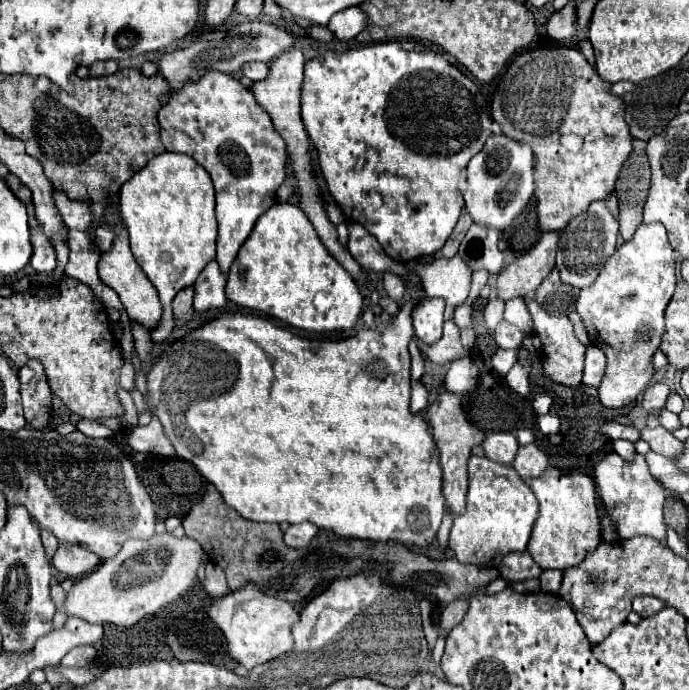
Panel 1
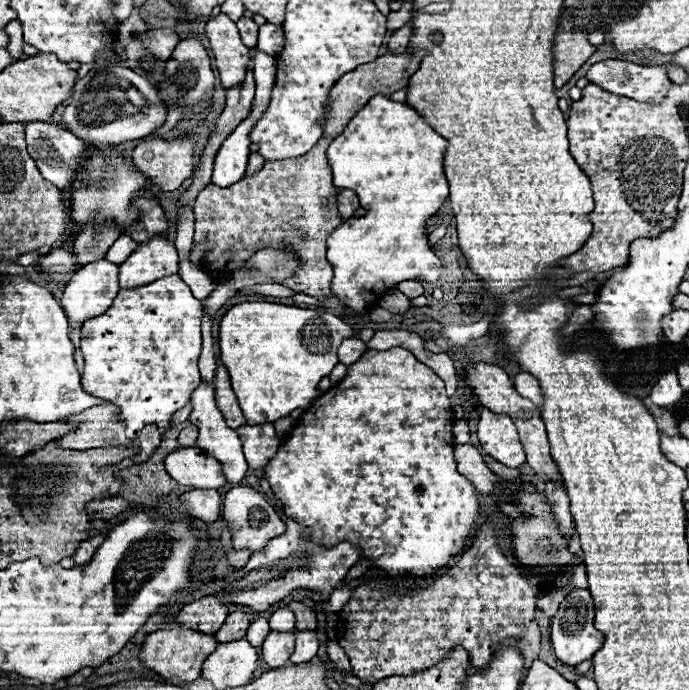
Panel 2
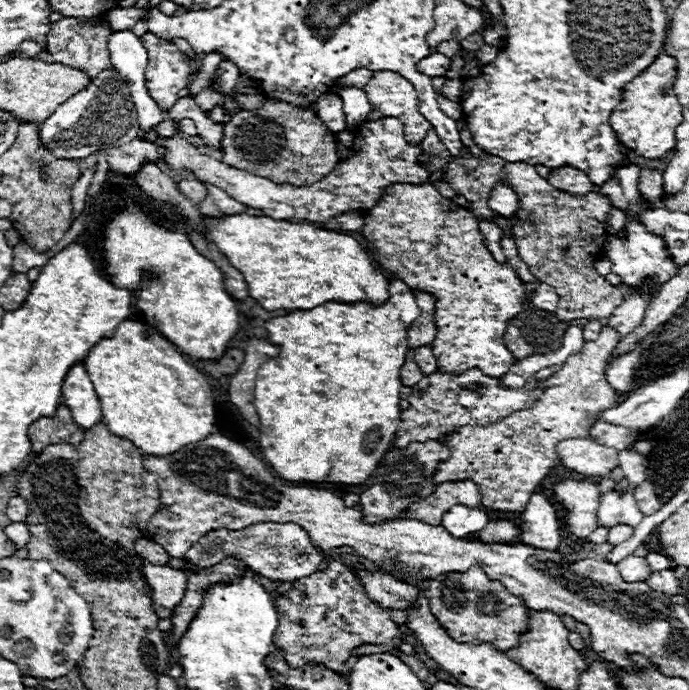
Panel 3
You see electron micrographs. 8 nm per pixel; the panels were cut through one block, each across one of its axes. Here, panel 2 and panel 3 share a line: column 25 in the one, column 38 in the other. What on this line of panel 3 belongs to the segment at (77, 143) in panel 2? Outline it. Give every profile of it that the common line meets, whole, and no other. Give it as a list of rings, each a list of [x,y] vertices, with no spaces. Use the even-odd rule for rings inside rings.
[[[108,68],[102,70],[90,86],[74,98],[66,100],[58,110],[38,126],[40,140],[58,156],[58,158],[86,158],[98,150],[108,150],[114,146],[122,146],[138,138],[138,118],[134,104],[130,102],[130,90],[122,78],[118,78],[118,70]]]

